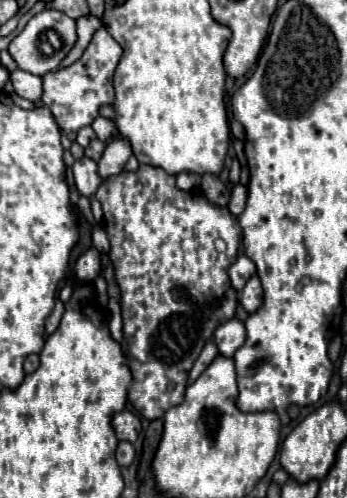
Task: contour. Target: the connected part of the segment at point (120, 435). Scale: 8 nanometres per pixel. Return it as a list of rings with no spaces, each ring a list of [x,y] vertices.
[[[123,409],[123,411],[117,411],[111,419],[111,425],[115,429],[115,435],[119,441],[129,441],[129,443],[135,443],[139,431],[141,431],[141,421],[129,411],[129,409]]]

